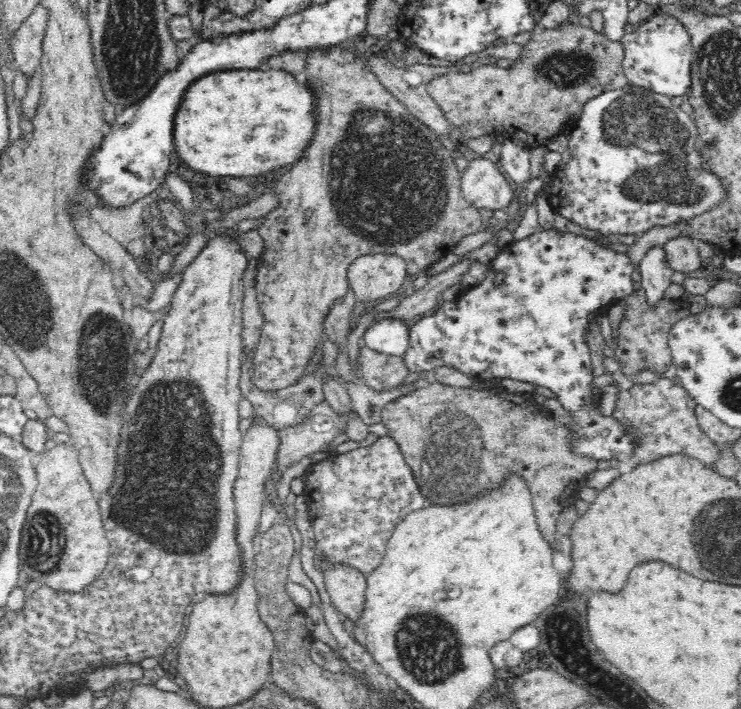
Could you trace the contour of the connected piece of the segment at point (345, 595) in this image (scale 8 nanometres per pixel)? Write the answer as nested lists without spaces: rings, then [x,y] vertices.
[[[346,565],[321,569],[331,604],[348,626],[358,622],[364,612],[367,578]]]

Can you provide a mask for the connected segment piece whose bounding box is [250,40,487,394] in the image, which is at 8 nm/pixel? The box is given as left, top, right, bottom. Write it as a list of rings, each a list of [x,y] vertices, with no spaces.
[[[348,42],[346,48],[341,46],[322,51],[320,53],[311,53],[307,56],[306,69],[303,77],[309,80],[317,88],[317,118],[320,116],[317,133],[314,134],[310,146],[306,148],[304,157],[293,165],[290,170],[282,174],[269,192],[275,194],[277,203],[268,211],[258,228],[259,235],[262,237],[263,249],[258,258],[252,260],[256,264],[255,270],[255,289],[256,300],[258,301],[258,311],[262,313],[262,324],[259,327],[259,338],[253,346],[251,383],[262,392],[272,393],[278,390],[294,386],[306,374],[308,364],[312,362],[314,354],[318,352],[318,344],[326,338],[324,322],[331,312],[334,302],[342,298],[348,292],[348,283],[346,278],[347,266],[355,258],[367,254],[396,254],[406,261],[405,271],[411,281],[417,275],[424,275],[426,268],[438,262],[444,254],[448,253],[452,246],[464,238],[466,234],[474,234],[486,227],[487,213],[471,205],[461,191],[461,173],[458,172],[454,163],[455,153],[452,153],[438,136],[426,123],[420,122],[414,114],[394,97],[386,88],[378,82],[376,75],[372,74],[359,60],[357,54],[361,51],[363,42]]]

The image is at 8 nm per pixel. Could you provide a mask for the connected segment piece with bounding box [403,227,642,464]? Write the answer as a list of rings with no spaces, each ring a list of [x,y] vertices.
[[[552,227],[547,230],[538,230],[527,238],[516,240],[502,248],[502,252],[494,258],[489,264],[488,274],[486,278],[474,287],[468,287],[466,292],[462,294],[462,298],[458,302],[440,303],[436,312],[429,317],[417,318],[411,323],[409,348],[405,350],[403,355],[406,365],[410,367],[410,372],[426,373],[434,371],[441,366],[450,366],[460,370],[463,374],[484,382],[491,378],[511,378],[530,382],[538,386],[545,386],[548,390],[552,390],[552,394],[556,394],[558,402],[564,410],[568,410],[572,414],[572,420],[568,422],[566,443],[570,452],[579,457],[589,458],[596,462],[610,462],[616,460],[620,464],[636,463],[636,450],[642,445],[641,434],[638,434],[636,427],[630,425],[629,422],[622,422],[616,417],[608,417],[602,414],[599,402],[599,393],[592,392],[592,380],[594,380],[594,370],[590,361],[590,342],[587,337],[588,326],[593,320],[597,311],[607,306],[613,300],[622,300],[634,291],[634,278],[636,278],[637,270],[634,264],[630,262],[630,258],[626,253],[616,252],[606,246],[597,244],[594,239],[574,234],[574,232],[560,232],[558,228]]]

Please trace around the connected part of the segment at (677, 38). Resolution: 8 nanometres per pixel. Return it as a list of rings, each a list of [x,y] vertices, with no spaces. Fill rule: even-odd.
[[[664,14],[662,24],[641,24],[636,32],[622,36],[624,58],[621,65],[630,85],[652,90],[662,96],[685,97],[691,84],[693,43],[687,29],[671,15]]]

